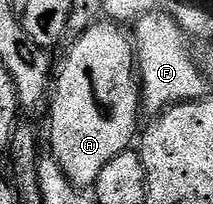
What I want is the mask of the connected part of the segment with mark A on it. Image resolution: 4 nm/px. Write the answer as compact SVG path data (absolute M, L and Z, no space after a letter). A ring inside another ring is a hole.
M98 19L90 29L74 40L77 42L70 47L61 70L57 69L55 73L51 104L47 109L49 147L59 167L63 167L63 175L67 175L67 179L71 179L71 183L78 187L96 186L99 171L103 171L103 167L107 167L107 163L111 163L115 155L126 152L139 133L137 116L142 116L143 110L139 73L135 68L135 45L130 38L129 41L125 38L121 29L124 28L114 20Z

